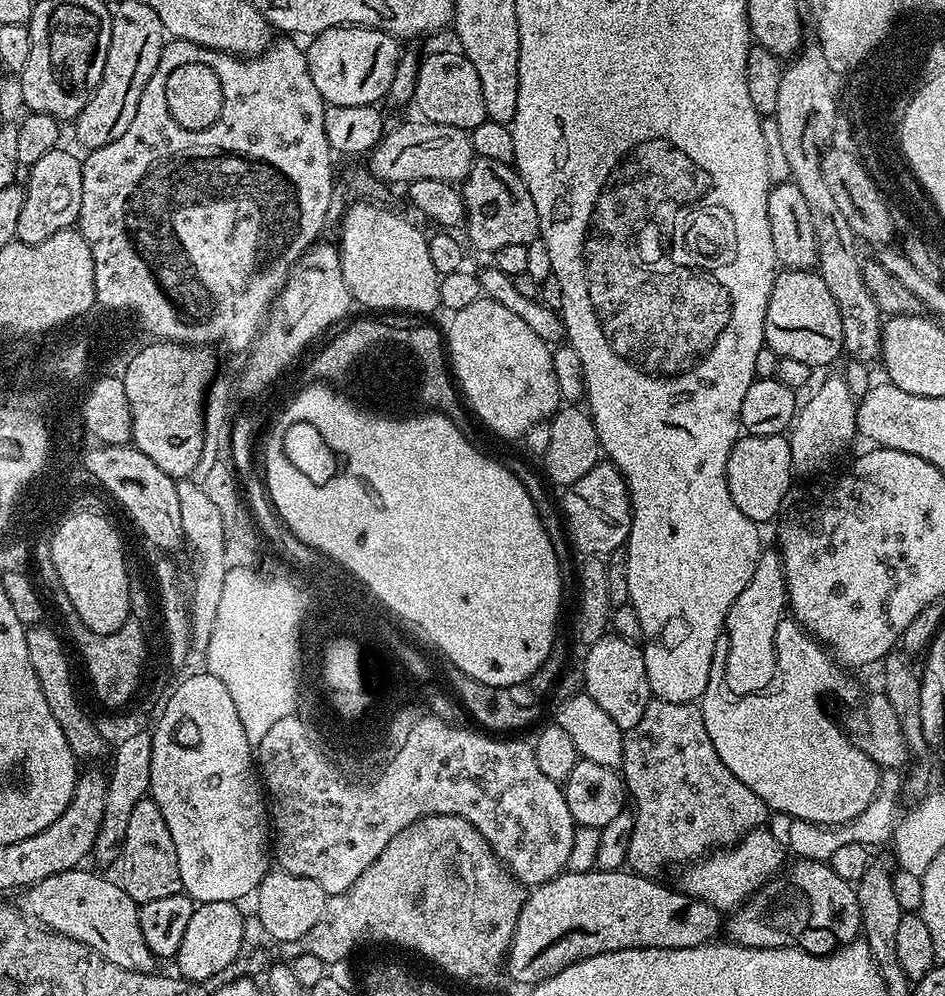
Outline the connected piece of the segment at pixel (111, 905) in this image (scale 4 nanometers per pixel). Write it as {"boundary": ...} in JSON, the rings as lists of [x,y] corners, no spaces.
{"boundary":[[[77,866],[62,873],[50,874],[25,887],[18,899],[21,914],[41,928],[90,946],[90,950],[102,954],[102,958],[114,962],[114,966],[122,966],[122,970],[151,973],[158,959],[146,946],[142,936],[134,898],[130,898],[130,894],[126,894],[115,879],[107,880],[104,876],[95,876],[83,870],[83,867]]]}

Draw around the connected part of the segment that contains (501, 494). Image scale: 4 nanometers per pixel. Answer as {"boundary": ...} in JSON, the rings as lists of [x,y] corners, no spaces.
{"boundary":[[[302,387],[300,397],[297,398],[296,404],[292,404],[288,408],[288,412],[284,412],[276,420],[276,425],[272,428],[272,433],[268,436],[268,441],[263,441],[264,446],[264,464],[262,462],[262,484],[263,487],[268,487],[268,496],[272,499],[272,504],[276,507],[276,512],[280,515],[280,520],[297,536],[297,541],[300,544],[308,544],[309,547],[315,549],[321,557],[327,558],[329,561],[341,564],[345,568],[345,573],[351,574],[372,596],[393,617],[401,616],[404,620],[409,620],[412,624],[417,624],[442,651],[448,655],[448,660],[453,665],[451,666],[457,672],[465,672],[470,678],[474,678],[478,684],[489,684],[496,686],[498,689],[507,690],[508,687],[517,686],[524,680],[537,672],[542,666],[542,662],[546,662],[547,656],[550,654],[552,645],[557,643],[558,636],[556,636],[556,623],[560,620],[560,577],[562,571],[558,564],[558,558],[555,557],[554,548],[551,545],[550,538],[547,537],[546,530],[543,528],[543,523],[540,521],[539,514],[536,513],[535,504],[531,500],[530,494],[527,493],[526,486],[511,472],[508,466],[499,464],[496,460],[491,460],[484,452],[479,452],[470,441],[464,437],[464,428],[456,424],[450,417],[445,416],[443,412],[435,410],[424,410],[421,416],[409,416],[408,414],[388,414],[382,416],[379,411],[371,414],[371,416],[364,416],[363,414],[356,413],[356,408],[352,408],[348,404],[348,400],[340,400],[334,398],[334,393],[327,392],[326,390],[312,390],[309,387]]]}

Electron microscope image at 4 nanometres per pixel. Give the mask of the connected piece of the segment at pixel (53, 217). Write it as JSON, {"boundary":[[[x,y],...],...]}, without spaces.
{"boundary":[[[56,147],[38,158],[27,169],[28,184],[23,185],[24,201],[22,214],[18,214],[16,240],[22,244],[46,242],[50,234],[58,230],[73,227],[80,219],[82,210],[82,160],[72,152],[63,152],[63,147]]]}

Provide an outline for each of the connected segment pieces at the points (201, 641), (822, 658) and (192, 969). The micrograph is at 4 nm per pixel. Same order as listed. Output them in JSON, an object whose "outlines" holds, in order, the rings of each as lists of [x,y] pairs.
{"outlines":[[[[177,479],[176,489],[178,490],[178,506],[182,509],[184,538],[189,545],[192,543],[192,552],[197,556],[196,585],[192,588],[192,604],[190,603],[190,644],[193,649],[197,648],[197,653],[203,654],[208,648],[208,639],[222,590],[222,582],[226,582],[228,573],[222,558],[222,515],[195,479]]],[[[819,641],[808,644],[808,650],[814,660],[814,664],[808,666],[808,698],[798,698],[800,702],[796,704],[782,704],[788,712],[766,718],[748,716],[746,710],[750,704],[740,704],[726,694],[724,652],[720,650],[714,654],[708,685],[698,703],[718,758],[722,758],[734,778],[750,786],[773,813],[781,812],[784,818],[815,824],[849,824],[870,806],[880,791],[882,772],[866,753],[852,744],[847,731],[824,713],[820,696],[843,686],[845,669]]],[[[206,902],[197,903],[193,910],[193,917],[186,927],[186,934],[182,937],[181,945],[174,957],[174,964],[180,967],[179,975],[188,980],[203,980],[218,970],[223,970],[230,963],[234,962],[242,954],[240,948],[244,944],[244,916],[240,913],[241,905],[236,902]]]]}

